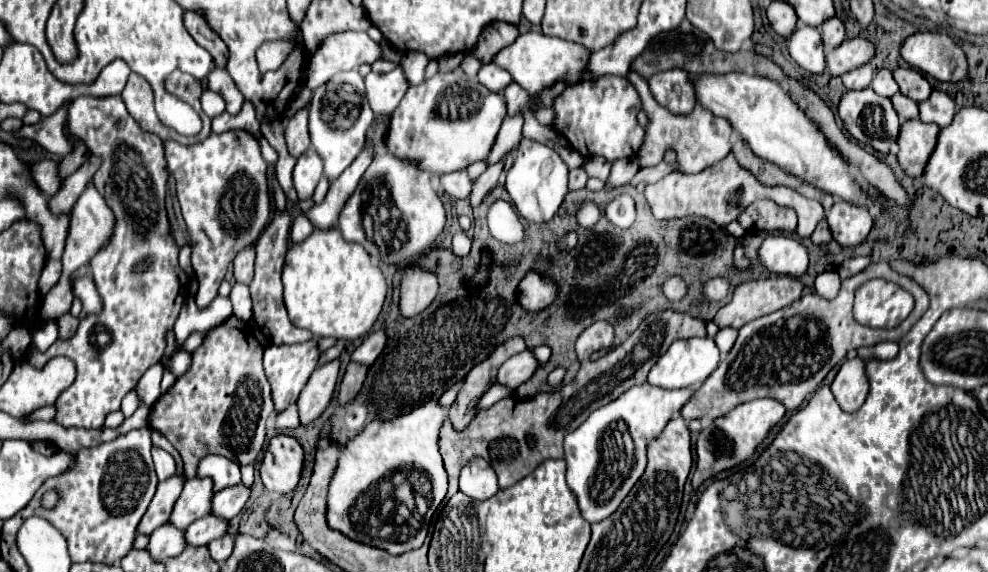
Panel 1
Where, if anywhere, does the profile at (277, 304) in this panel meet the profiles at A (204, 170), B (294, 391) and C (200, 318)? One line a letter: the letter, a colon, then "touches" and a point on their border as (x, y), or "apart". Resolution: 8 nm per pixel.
A: touches (265, 227)
B: touches (291, 344)
C: apart

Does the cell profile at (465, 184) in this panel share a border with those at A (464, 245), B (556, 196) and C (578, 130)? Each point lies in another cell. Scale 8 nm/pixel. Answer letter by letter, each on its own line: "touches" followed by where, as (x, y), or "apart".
A: apart
B: apart
C: apart

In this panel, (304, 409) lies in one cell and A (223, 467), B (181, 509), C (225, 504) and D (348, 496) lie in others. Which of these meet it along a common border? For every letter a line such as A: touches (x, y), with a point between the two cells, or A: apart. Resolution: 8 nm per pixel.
A: apart
B: apart
C: apart
D: apart

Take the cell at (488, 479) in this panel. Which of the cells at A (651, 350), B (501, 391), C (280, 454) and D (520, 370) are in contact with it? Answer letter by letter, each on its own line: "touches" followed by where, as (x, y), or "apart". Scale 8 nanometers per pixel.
A: touches (491, 467)
B: apart
C: apart
D: apart

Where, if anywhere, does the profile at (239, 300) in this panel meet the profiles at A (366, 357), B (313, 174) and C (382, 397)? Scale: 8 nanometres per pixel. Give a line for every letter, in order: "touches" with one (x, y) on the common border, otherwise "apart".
A: apart
B: apart
C: apart

